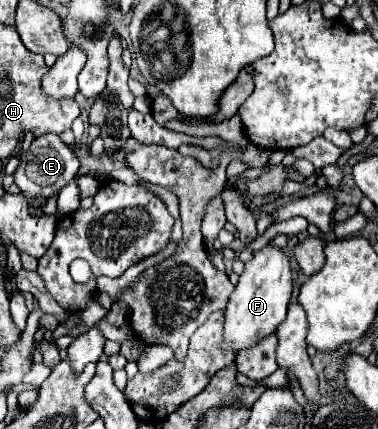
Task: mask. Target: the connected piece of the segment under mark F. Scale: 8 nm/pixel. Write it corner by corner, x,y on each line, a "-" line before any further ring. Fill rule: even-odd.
264,246
254,252
254,258
240,274
240,282
228,298
224,310
224,340
222,350
232,350
238,356
240,350
256,346
262,338
276,332
286,318
286,308
292,296
292,272
286,254
280,248

